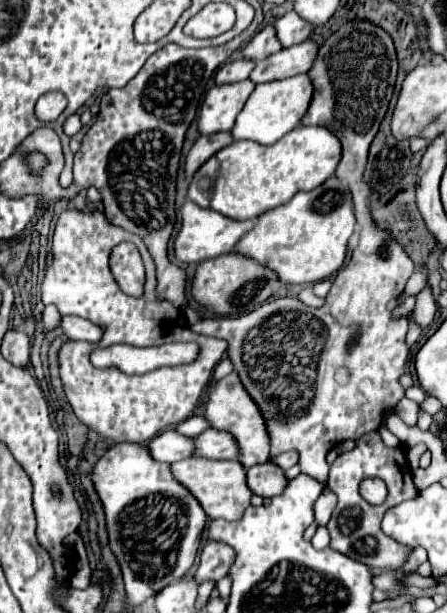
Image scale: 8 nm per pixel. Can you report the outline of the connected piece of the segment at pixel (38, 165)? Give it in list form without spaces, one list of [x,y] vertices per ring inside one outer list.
[[[33,151],[33,153],[29,153],[29,155],[27,155],[27,167],[29,167],[33,173],[43,171],[43,169],[45,169],[45,165],[47,165],[47,157],[45,157],[43,153]]]

